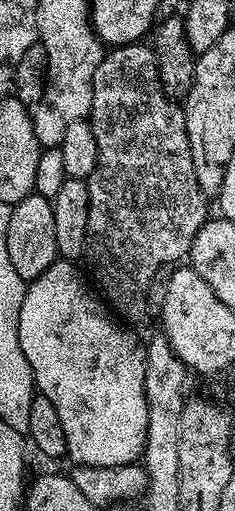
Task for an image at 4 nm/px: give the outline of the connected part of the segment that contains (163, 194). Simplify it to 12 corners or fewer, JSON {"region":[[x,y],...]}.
{"region":[[151,44],[94,71],[86,262],[129,326],[210,217]]}

